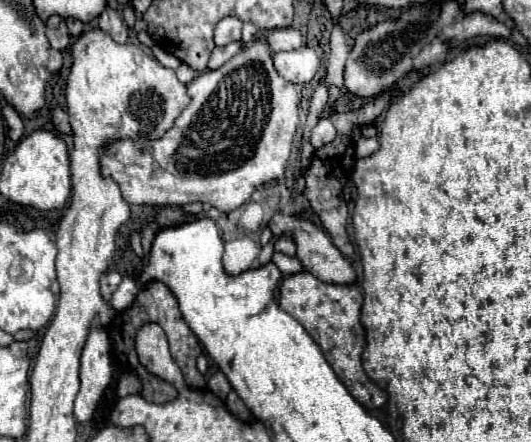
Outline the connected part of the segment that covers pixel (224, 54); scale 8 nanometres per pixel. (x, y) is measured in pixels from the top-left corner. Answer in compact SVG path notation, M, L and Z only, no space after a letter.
M229 43L225 47L215 47L211 57L209 57L209 63L207 63L207 69L219 69L223 63L227 63L237 51L241 49L241 43Z

